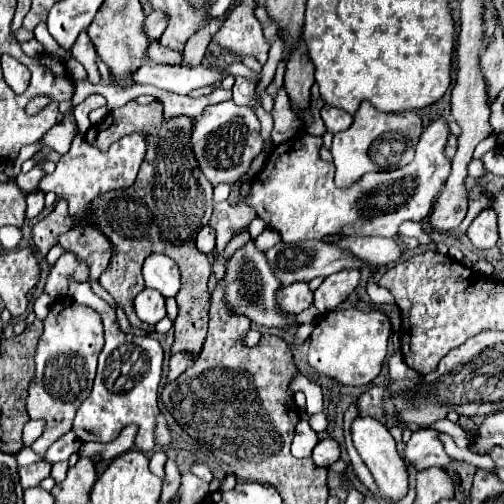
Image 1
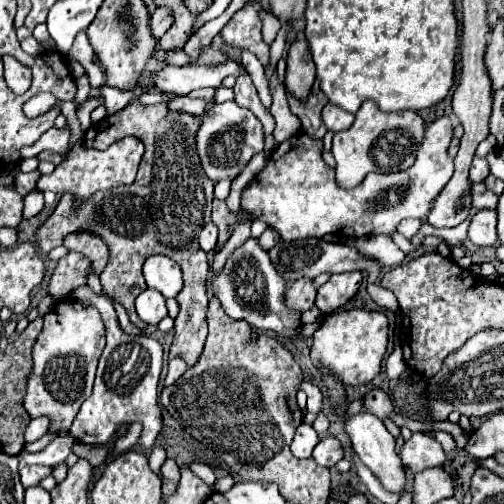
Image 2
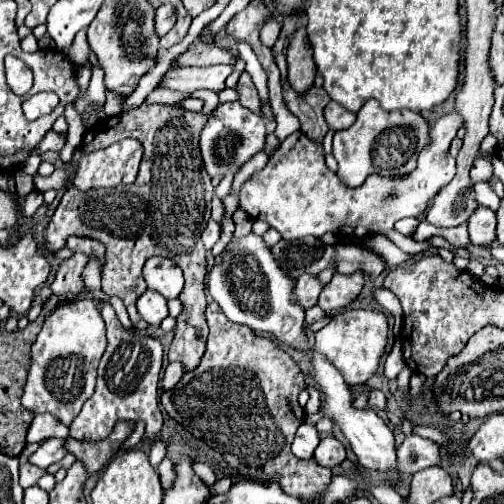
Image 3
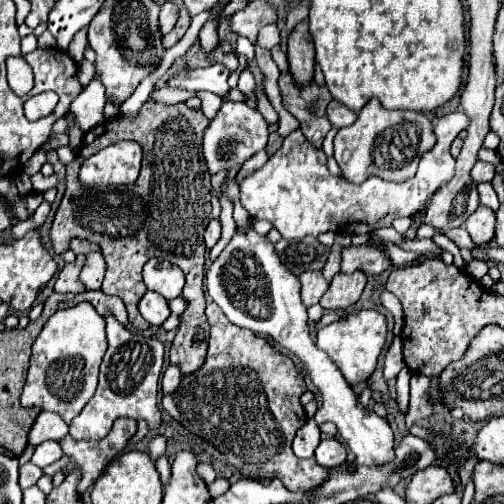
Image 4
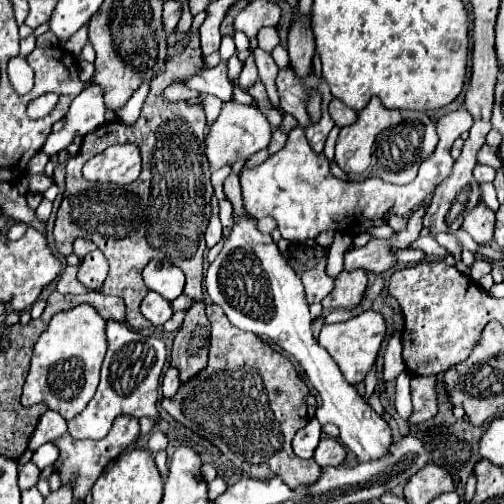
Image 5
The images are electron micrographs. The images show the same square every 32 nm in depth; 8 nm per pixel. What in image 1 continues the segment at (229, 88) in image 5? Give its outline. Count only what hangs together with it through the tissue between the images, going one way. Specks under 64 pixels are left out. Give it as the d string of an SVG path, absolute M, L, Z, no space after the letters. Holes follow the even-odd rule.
M232 62L222 70L210 70L208 66L148 66L144 64L134 74L134 84L152 84L156 88L174 92L174 94L188 94L194 88L204 86L218 86L224 76L247 76L255 81L256 76L248 67L242 66L242 62Z

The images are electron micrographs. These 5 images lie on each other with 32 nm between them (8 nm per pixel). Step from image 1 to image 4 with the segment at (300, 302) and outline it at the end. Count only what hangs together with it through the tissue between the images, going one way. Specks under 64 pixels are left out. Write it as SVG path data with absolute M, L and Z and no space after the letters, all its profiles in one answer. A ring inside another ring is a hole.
M308 270L300 276L302 282L302 296L304 296L304 304L312 306L316 302L320 302L322 294L330 288L330 280L326 280L322 276L322 270Z

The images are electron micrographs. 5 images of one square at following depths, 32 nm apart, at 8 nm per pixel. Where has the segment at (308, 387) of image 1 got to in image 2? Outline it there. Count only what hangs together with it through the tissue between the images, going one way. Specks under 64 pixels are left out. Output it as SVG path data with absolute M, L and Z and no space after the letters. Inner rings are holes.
M304 382L302 390L308 394L308 406L306 406L306 412L318 414L318 412L322 410L322 394L320 394L320 390L318 390L314 384L310 384L310 382Z

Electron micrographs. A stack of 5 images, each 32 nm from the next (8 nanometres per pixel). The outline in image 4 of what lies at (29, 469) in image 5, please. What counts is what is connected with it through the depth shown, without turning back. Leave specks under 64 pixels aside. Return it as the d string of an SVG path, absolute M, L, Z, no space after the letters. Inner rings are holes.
M32 462L20 466L20 488L30 488L38 482L38 478L42 476L42 470L38 466L34 466Z

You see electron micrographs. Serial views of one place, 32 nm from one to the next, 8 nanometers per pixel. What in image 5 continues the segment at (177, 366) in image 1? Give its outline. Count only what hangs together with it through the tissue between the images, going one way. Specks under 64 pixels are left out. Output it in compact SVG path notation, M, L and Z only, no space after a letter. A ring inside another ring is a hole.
M168 368L168 372L164 374L164 382L162 382L162 392L166 398L172 398L180 388L180 380L178 380L178 372L176 368Z

